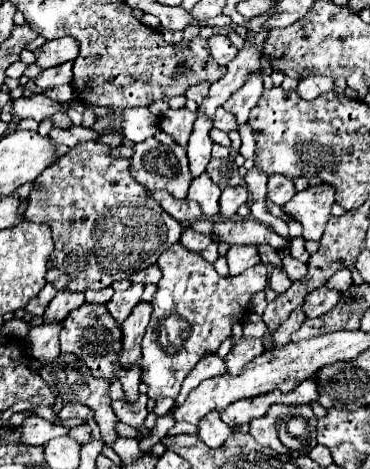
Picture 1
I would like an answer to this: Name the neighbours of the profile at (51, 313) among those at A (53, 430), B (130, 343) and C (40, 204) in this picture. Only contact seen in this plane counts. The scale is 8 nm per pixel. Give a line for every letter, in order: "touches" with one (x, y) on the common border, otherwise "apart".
A: apart
B: apart
C: touches (71, 291)

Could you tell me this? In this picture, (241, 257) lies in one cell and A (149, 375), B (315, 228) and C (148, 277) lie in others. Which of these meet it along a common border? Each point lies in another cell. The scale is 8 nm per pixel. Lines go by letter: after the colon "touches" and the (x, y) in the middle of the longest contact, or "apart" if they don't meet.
A: touches (244, 270)
B: apart
C: apart

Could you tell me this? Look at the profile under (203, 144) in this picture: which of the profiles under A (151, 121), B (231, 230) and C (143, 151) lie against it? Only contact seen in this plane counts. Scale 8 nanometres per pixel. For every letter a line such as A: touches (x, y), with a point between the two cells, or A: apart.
A: apart
B: apart
C: touches (188, 164)

